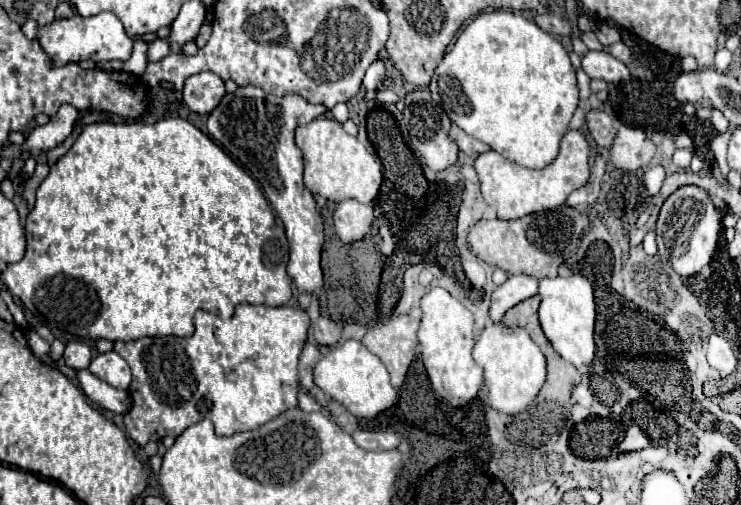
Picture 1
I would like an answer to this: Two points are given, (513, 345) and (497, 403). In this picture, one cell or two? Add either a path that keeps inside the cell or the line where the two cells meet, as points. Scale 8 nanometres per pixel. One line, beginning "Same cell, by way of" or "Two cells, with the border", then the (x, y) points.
Same cell, by way of (510, 375)

